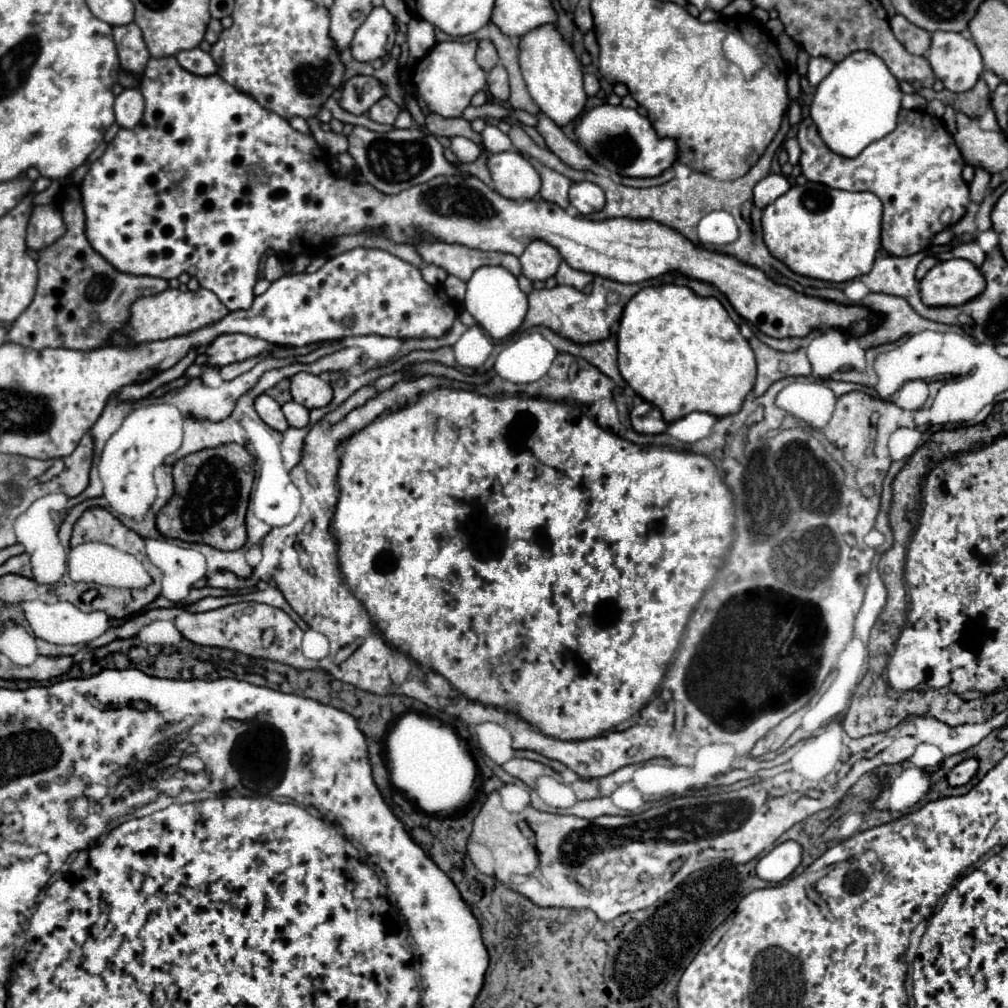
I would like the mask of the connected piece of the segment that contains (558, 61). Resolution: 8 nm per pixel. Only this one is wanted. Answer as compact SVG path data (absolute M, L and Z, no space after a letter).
M543 25L521 37L519 65L523 71L523 79L527 83L529 95L555 125L563 127L575 121L583 113L587 95L583 91L581 63L577 61L573 47L563 41L555 25Z

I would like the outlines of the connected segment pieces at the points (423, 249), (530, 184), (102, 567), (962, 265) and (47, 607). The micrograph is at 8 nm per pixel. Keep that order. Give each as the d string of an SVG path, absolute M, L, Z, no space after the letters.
M421 241L417 245L419 255L425 263L437 265L445 269L449 275L459 277L461 281L469 281L469 277L483 265L501 265L511 271L515 277L521 275L519 259L507 253L489 253L479 249L469 249L463 245L447 245L443 241Z
M493 153L489 157L489 171L495 191L507 199L525 201L539 193L539 175L521 153Z
M83 543L83 545L73 547L67 559L67 573L73 581L89 581L89 583L111 585L111 587L121 587L121 589L143 589L151 585L151 577L141 565L141 561L105 543Z
M967 259L937 263L921 279L921 299L929 307L959 307L983 293L983 273Z
M43 601L3 603L3 607L11 607L11 605L21 607L21 611L25 615L25 621L29 623L35 637L39 637L43 641L49 641L49 643L57 643L57 645L85 645L85 643L97 639L99 635L103 635L103 631L109 629L109 617L103 611L83 613L81 609L77 609L75 605L65 603L65 601L57 601L57 603L43 603Z

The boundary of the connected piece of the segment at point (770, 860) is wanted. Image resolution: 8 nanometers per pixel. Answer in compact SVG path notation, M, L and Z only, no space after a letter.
M797 841L779 843L757 863L757 875L769 883L785 881L801 863L801 845Z

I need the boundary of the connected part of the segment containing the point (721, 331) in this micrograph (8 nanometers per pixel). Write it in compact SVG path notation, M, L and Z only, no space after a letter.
M659 285L641 289L623 309L617 331L619 371L627 385L645 401L661 409L663 419L673 423L693 411L727 417L741 409L745 397L755 385L755 355L749 341L727 315L725 307L715 297L697 297L689 287Z

